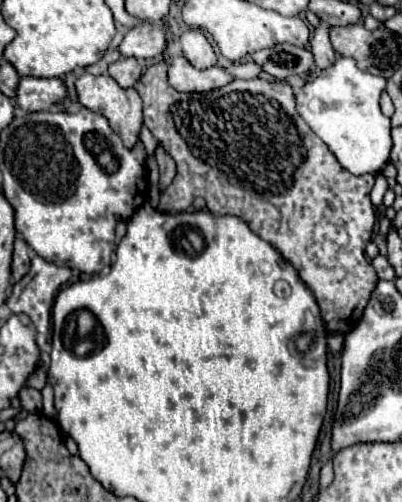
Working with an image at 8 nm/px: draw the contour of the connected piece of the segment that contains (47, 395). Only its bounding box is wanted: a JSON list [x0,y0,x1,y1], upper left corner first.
[42,384,56,418]

